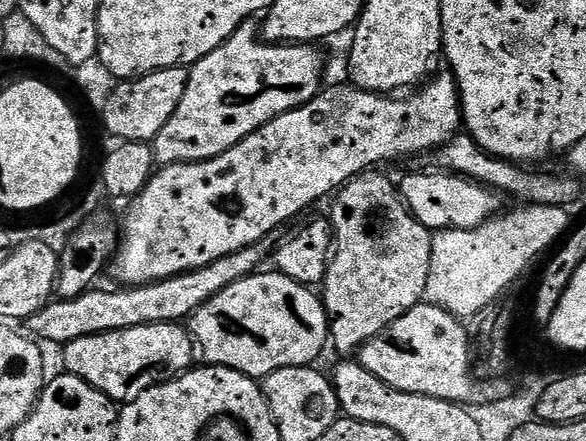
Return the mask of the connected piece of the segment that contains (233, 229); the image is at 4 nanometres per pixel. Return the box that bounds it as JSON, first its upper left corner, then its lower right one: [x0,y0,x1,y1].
[109,72,463,288]

